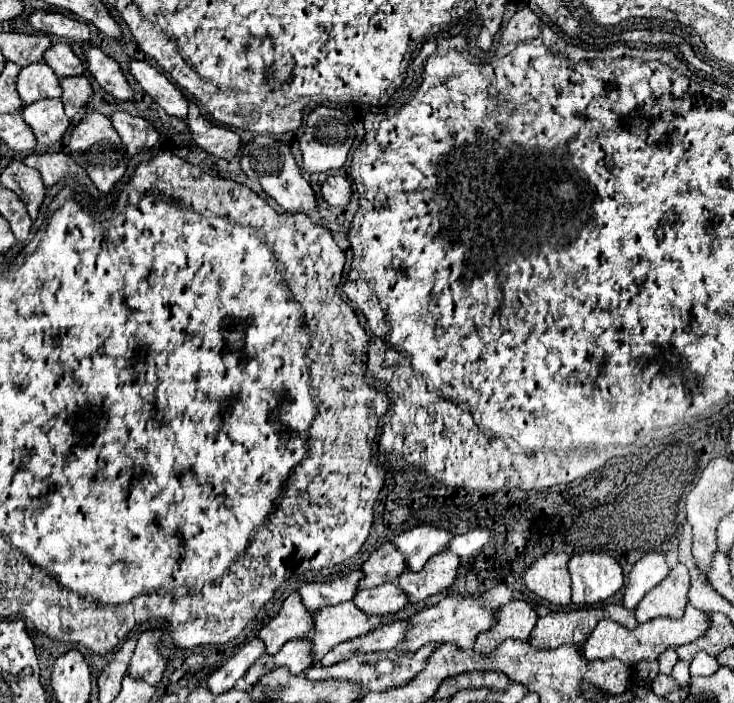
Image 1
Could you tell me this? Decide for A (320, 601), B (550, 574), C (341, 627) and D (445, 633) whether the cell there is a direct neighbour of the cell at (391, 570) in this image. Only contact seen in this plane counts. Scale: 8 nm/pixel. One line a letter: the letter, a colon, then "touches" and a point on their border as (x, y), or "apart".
A: touches (362, 578)
B: apart
C: apart
D: apart

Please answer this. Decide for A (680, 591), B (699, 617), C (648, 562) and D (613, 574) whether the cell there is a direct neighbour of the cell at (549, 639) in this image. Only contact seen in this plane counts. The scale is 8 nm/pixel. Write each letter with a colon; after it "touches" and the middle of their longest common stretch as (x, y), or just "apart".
A: touches (635, 617)
B: touches (612, 621)
C: touches (626, 608)
D: touches (592, 605)

